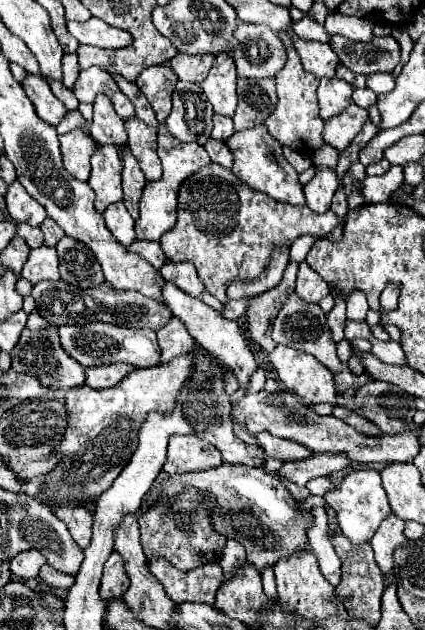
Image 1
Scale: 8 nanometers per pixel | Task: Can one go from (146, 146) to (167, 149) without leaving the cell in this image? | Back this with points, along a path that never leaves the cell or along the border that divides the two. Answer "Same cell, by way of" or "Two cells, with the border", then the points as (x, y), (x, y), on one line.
Two cells, with the border (147, 181), (158, 180), (163, 173), (163, 167), (160, 158), (157, 154), (157, 128)

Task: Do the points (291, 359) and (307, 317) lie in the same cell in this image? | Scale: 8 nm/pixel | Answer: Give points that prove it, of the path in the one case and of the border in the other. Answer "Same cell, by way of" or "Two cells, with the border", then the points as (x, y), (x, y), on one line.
Two cells, with the border (277, 344), (287, 345), (288, 347), (312, 354), (324, 367), (333, 372), (337, 394)

